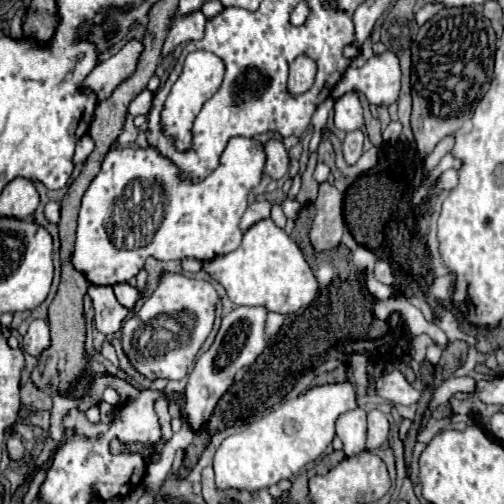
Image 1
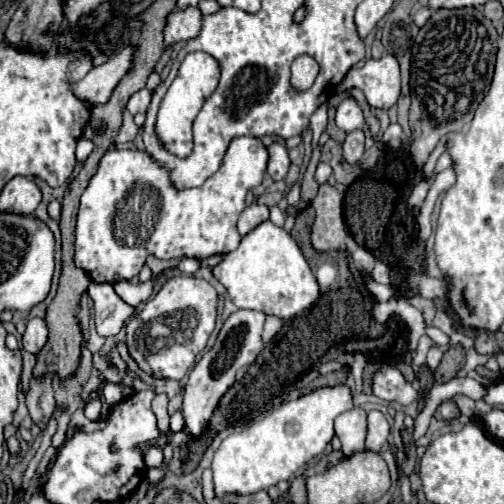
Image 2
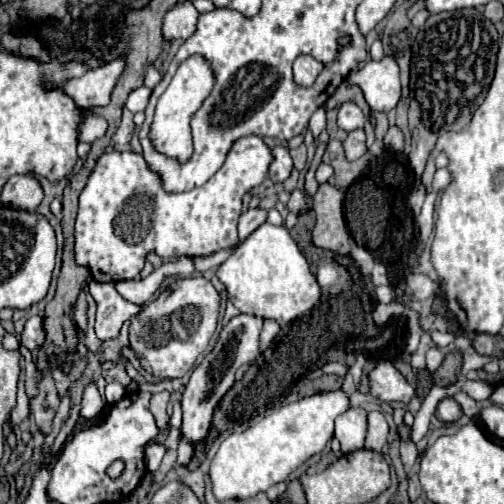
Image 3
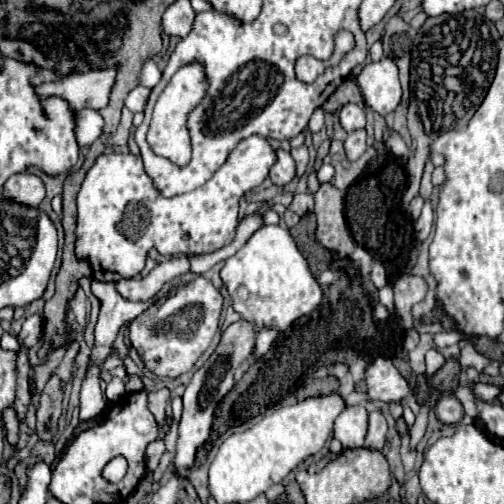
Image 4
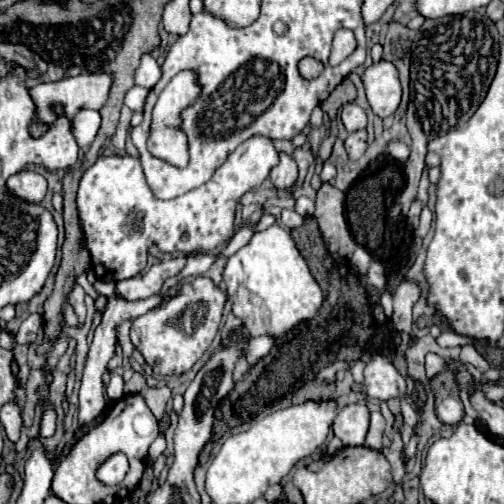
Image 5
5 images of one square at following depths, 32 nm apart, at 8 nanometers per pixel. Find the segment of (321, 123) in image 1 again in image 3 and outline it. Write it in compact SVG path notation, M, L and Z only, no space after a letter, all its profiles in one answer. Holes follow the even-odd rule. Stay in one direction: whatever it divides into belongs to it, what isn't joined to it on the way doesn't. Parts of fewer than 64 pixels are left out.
M318 108L314 114L312 114L312 118L310 118L310 130L312 130L312 134L314 134L314 138L324 130L324 126L326 126L326 110L324 108Z

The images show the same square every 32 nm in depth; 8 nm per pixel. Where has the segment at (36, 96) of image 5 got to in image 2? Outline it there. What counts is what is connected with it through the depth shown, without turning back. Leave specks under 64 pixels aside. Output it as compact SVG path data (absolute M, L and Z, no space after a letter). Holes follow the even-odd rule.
M124 48L124 52L112 56L112 60L92 68L82 80L70 84L70 92L88 106L106 104L128 68L132 68L132 48Z

